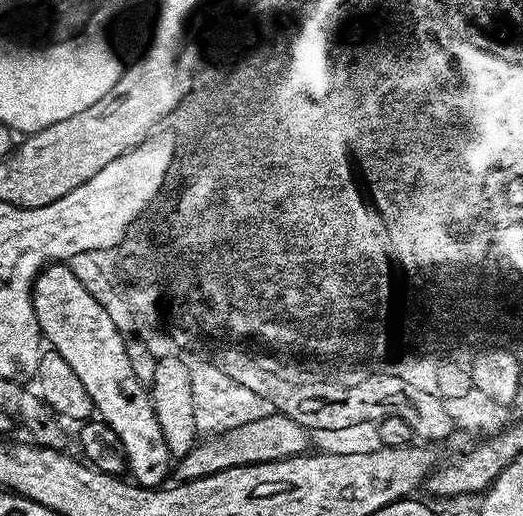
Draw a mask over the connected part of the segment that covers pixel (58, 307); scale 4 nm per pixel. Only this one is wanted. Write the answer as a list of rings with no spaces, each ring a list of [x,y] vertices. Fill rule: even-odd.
[[[52,263],[39,273],[34,281],[33,307],[39,332],[76,371],[91,397],[97,416],[111,427],[122,443],[126,467],[133,482],[142,488],[159,488],[171,474],[172,458],[149,390],[130,365],[125,336],[64,263]]]

